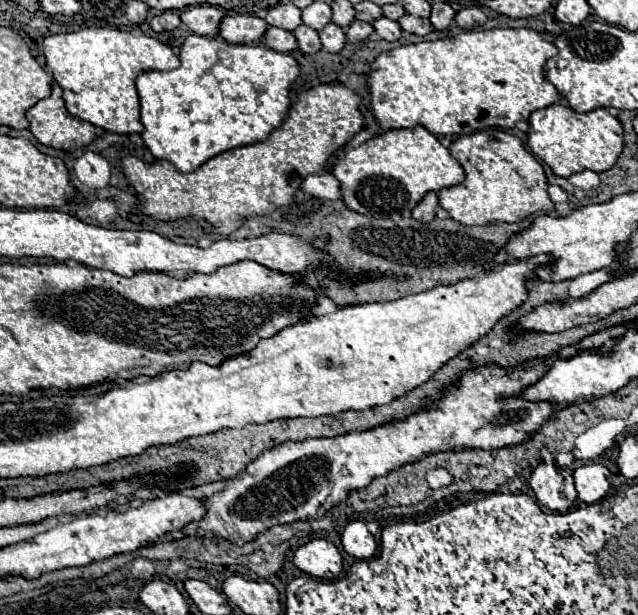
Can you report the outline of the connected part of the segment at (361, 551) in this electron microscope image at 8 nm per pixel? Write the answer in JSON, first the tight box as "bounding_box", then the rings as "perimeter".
{"bounding_box":[340,521,376,559],"perimeter":[[[350,521],[342,535],[340,535],[342,547],[348,555],[356,557],[356,559],[370,559],[376,553],[376,541],[372,537],[372,533],[366,529],[366,525],[362,521]]]}

